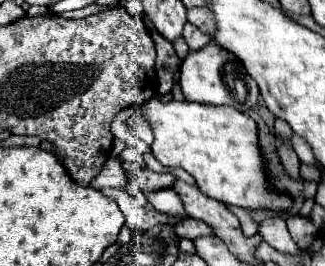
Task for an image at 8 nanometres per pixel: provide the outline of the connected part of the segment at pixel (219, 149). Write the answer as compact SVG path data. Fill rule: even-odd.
M159 93L139 107L153 129L155 141L151 145L155 159L165 167L181 167L191 173L197 187L221 203L237 207L265 207L283 211L291 199L269 189L257 141L255 121L235 107L215 107L189 101L163 101Z

